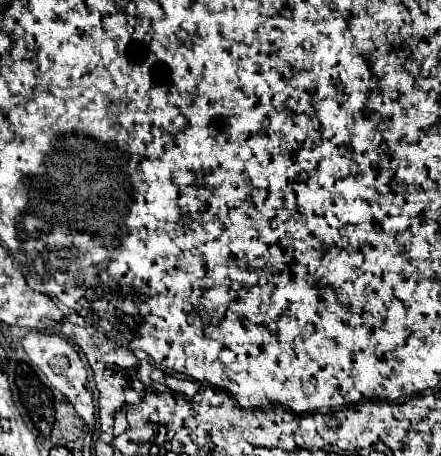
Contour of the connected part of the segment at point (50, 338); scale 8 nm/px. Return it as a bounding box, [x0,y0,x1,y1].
[23,331,96,431]

